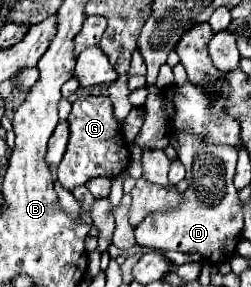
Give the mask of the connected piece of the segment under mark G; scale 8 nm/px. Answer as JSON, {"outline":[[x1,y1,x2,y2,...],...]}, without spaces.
{"outline":[[89,95,75,99,69,115,69,131,69,145,57,173,57,181,63,185,63,189,71,191,79,185,85,185,93,177,117,177,127,169,129,149,119,129,119,123,113,117,109,97]]}

